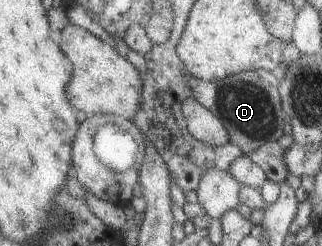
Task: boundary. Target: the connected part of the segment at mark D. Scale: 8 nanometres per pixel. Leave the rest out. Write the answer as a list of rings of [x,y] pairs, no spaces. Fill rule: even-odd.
[[[258,70],[235,75],[222,81],[206,81],[194,77],[190,82],[195,89],[196,99],[202,102],[209,110],[212,110],[226,124],[228,131],[232,134],[232,143],[240,146],[245,155],[251,156],[262,146],[274,142],[279,143],[282,140],[282,136],[286,136],[289,115],[285,112],[281,96],[282,78],[280,73]]]

